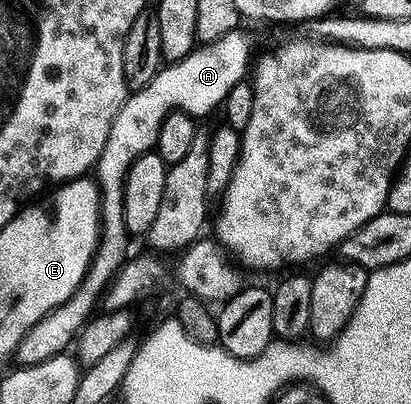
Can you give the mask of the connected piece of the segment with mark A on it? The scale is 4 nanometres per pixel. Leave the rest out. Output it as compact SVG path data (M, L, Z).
M243 29L231 31L215 43L196 46L194 53L189 57L185 57L179 63L164 66L159 75L153 77L149 85L145 85L145 89L128 94L121 113L117 113L117 121L113 121L109 141L101 153L97 168L97 182L103 200L103 225L99 250L96 251L85 281L79 286L75 296L45 316L27 334L25 341L21 341L17 356L19 367L32 367L41 365L45 361L53 361L53 357L66 355L76 346L80 333L96 314L111 282L129 259L129 254L127 255L129 234L126 229L123 204L123 191L126 189L128 171L141 156L158 148L161 125L169 116L176 111L183 111L186 115L203 121L206 115L213 114L218 107L220 110L226 104L229 93L233 93L233 89L237 89L237 85L248 78L253 67L251 39L243 31Z

